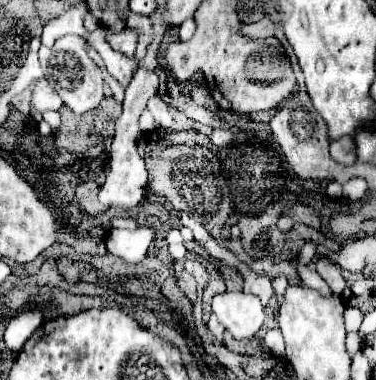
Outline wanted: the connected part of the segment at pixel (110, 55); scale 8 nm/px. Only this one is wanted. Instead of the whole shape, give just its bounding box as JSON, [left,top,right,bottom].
[88,29,138,87]

